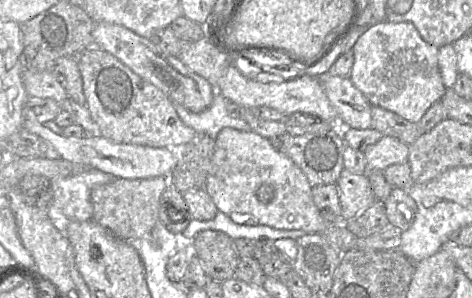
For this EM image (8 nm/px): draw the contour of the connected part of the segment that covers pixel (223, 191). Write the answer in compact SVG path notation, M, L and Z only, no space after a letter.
M226 127L219 132L203 189L212 198L218 211L227 214L238 224L266 225L276 229L301 230L307 234L323 234L344 252L357 249L358 237L347 229L345 223L328 223L320 214L321 210L330 210L341 218L337 184L312 187L302 170L289 157L275 150L270 139L254 131Z

